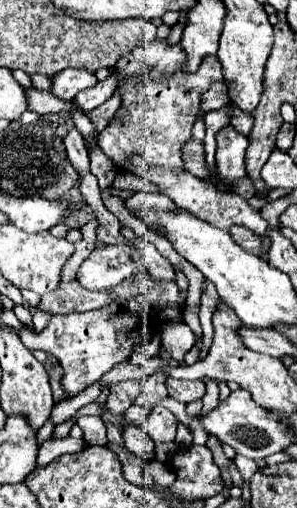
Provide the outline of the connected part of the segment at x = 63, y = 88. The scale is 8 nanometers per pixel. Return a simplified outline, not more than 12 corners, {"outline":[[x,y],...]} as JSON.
{"outline":[[64,69],[50,77],[50,93],[74,99],[82,89],[96,85],[84,69]]}

